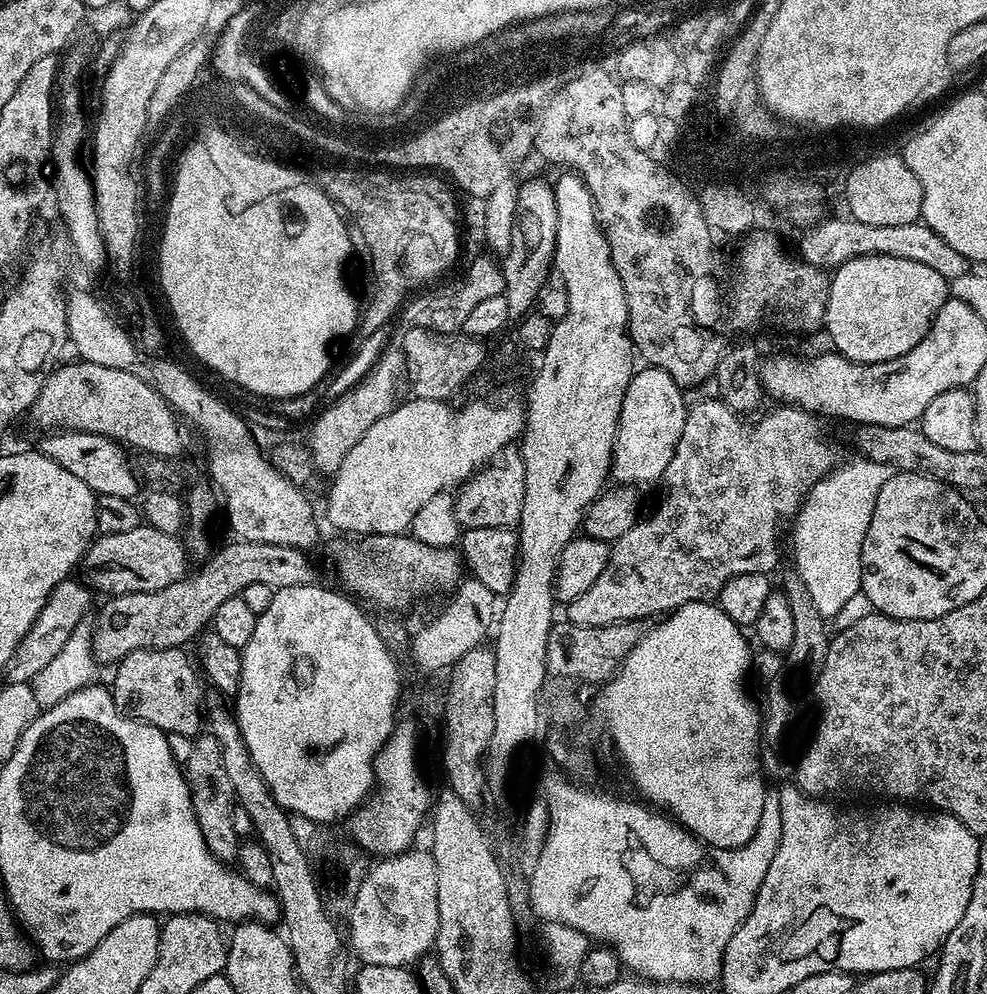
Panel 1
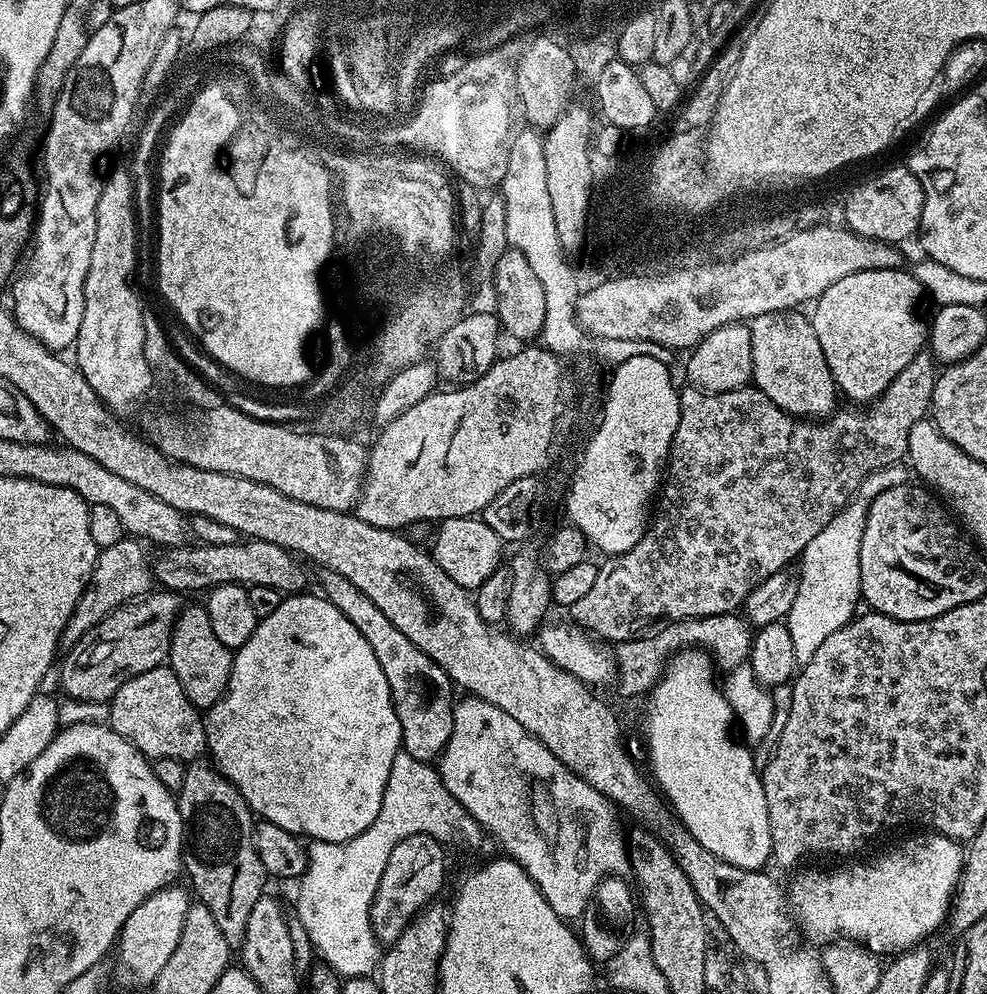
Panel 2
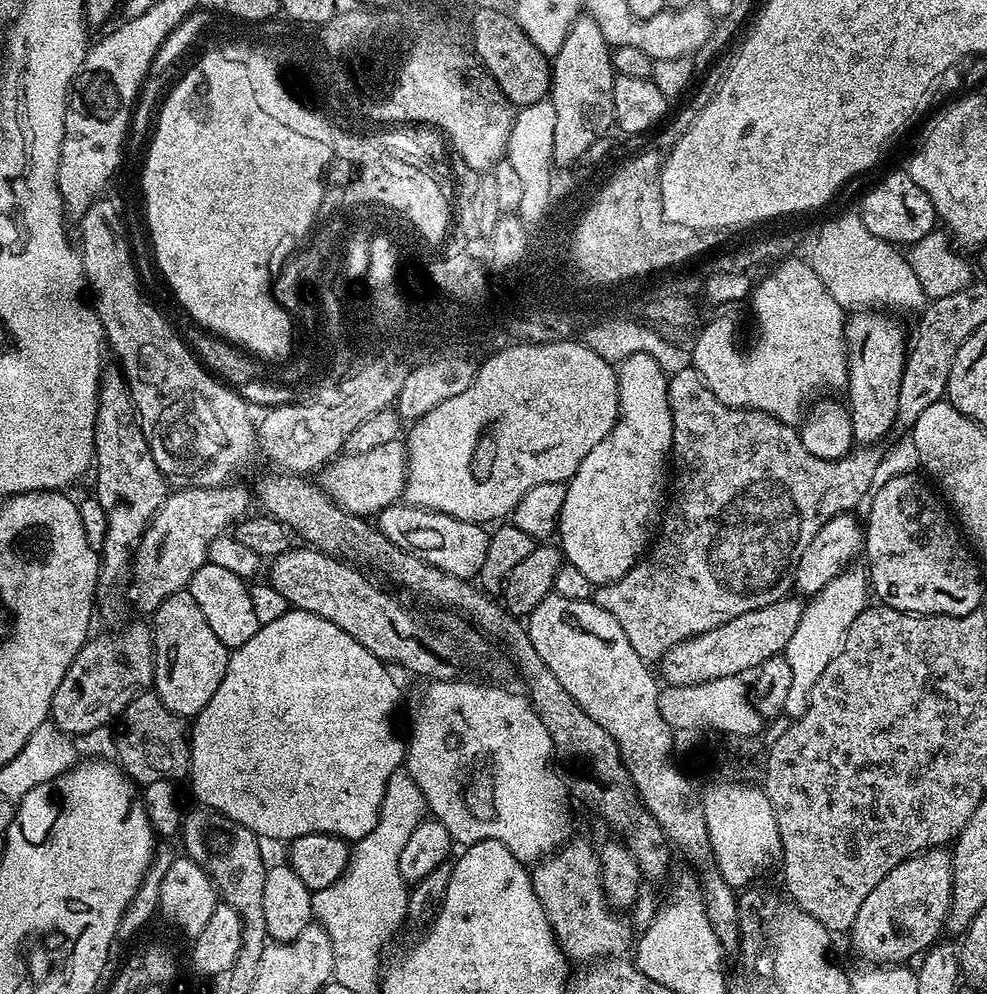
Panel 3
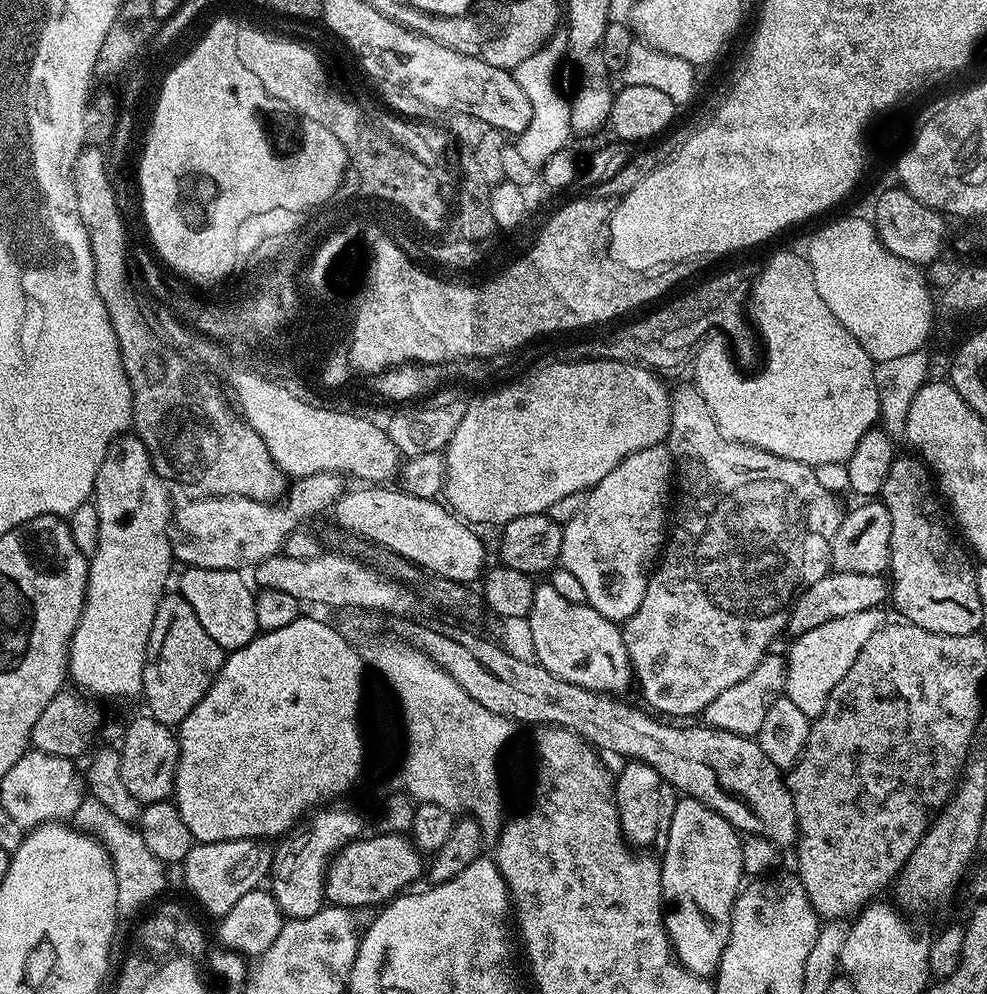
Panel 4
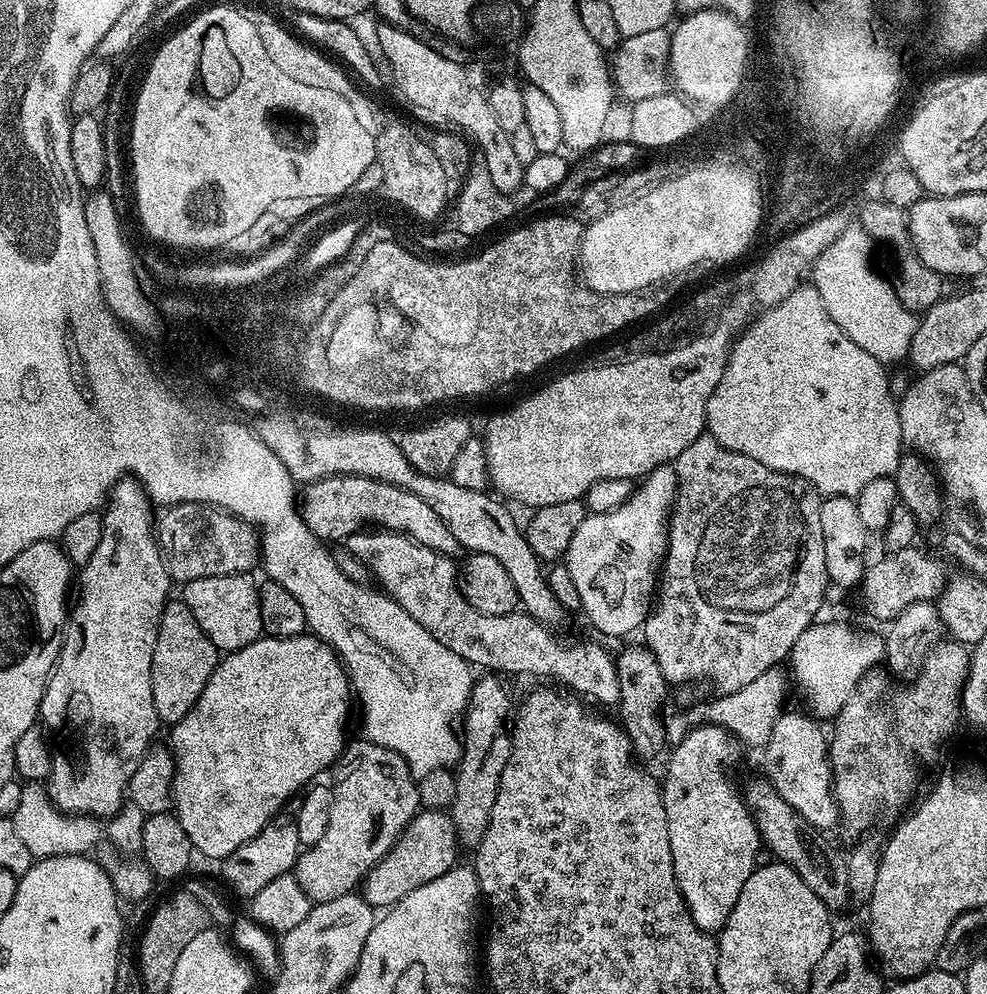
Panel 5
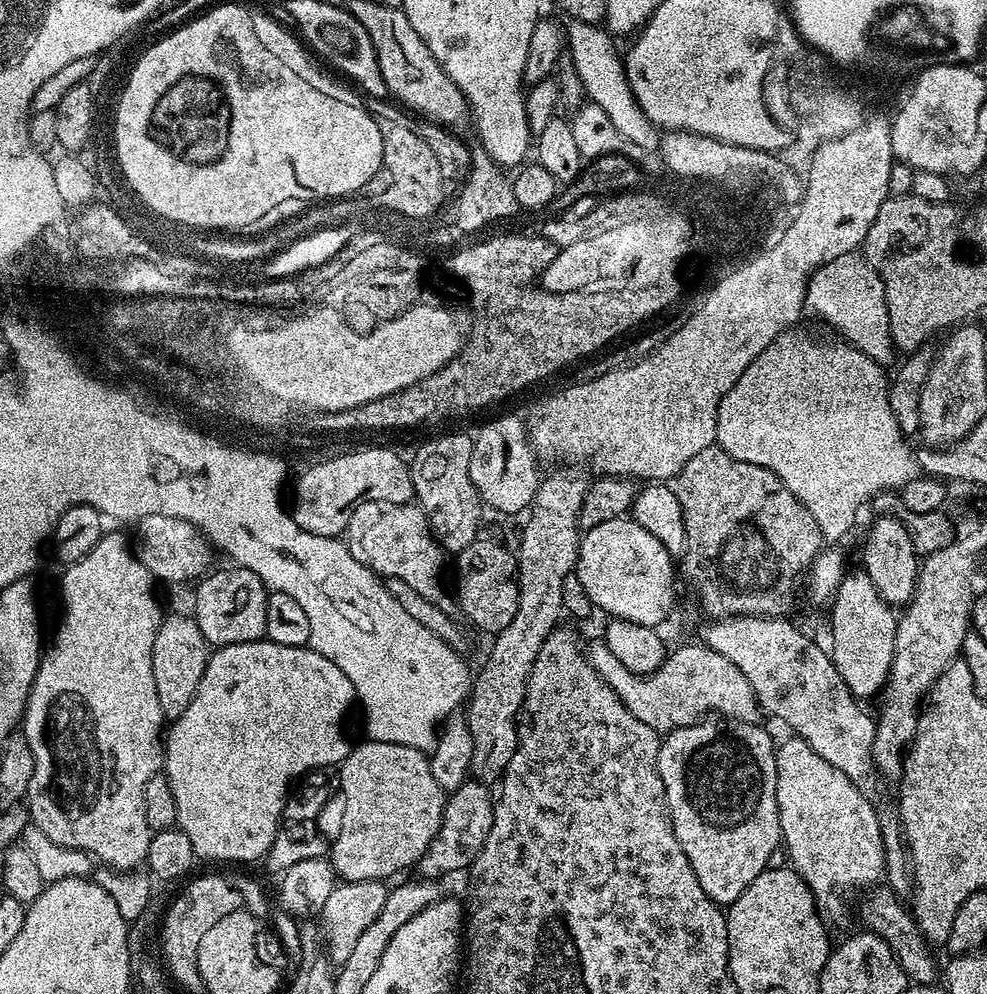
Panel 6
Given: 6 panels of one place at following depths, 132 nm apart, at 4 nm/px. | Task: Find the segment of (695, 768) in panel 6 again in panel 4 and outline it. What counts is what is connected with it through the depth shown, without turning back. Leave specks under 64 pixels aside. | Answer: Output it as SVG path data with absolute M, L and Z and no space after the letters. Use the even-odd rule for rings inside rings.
M689 795L680 798L672 817L670 816L671 812L666 820L668 841L664 844L664 856L662 855L660 860L662 894L666 905L664 925L668 931L668 939L672 941L676 959L694 974L712 978L715 977L722 954L726 950L726 942L730 938L732 911L746 876L742 862L744 840L734 825L726 822L726 818L722 818L722 814L710 810L705 804Z

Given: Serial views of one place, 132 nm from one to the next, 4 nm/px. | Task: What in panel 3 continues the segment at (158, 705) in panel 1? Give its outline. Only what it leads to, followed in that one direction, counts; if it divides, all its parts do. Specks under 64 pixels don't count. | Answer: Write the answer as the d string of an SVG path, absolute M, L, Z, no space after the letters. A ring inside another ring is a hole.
M144 690L124 707L114 735L116 737L115 759L125 776L143 786L159 780L183 781L190 772L192 745L185 721L174 715L156 696L155 691Z

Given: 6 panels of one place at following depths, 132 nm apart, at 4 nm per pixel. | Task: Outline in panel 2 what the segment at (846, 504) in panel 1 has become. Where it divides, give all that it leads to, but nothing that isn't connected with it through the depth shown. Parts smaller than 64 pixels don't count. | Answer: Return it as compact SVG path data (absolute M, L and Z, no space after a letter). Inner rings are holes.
M892 464L877 472L871 472L862 482L860 491L849 500L848 505L836 514L826 526L804 547L798 557L798 598L794 598L794 606L790 606L790 614L786 621L790 630L790 638L794 638L794 654L797 665L804 665L814 658L814 650L854 617L854 606L862 599L860 594L860 551L862 550L862 534L866 530L868 506L871 500L878 498L886 490L905 483L910 472L907 467Z

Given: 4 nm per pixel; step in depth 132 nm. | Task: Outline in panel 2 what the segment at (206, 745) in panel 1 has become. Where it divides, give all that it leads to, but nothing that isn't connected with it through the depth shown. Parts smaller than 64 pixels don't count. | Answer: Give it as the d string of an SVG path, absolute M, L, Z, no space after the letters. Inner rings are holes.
M192 762L185 767L182 786L180 791L175 793L175 797L184 823L182 868L186 876L188 872L187 883L195 899L204 904L206 910L210 910L210 914L214 914L214 922L218 922L218 930L222 930L222 938L226 938L229 949L239 949L240 943L244 941L250 910L254 910L254 902L258 902L258 898L266 892L266 873L255 848L253 836L254 813L238 789L208 762Z

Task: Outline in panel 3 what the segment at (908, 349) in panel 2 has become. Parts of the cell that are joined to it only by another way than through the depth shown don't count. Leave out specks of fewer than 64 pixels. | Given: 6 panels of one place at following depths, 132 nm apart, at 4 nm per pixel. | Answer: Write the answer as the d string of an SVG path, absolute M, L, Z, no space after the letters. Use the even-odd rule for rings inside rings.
M860 310L855 314L847 317L844 325L844 339L848 341L848 386L846 389L846 407L852 418L852 439L857 445L860 446L872 446L880 440L888 431L893 431L896 422L896 410L898 408L898 390L900 389L900 383L902 382L902 374L904 373L904 361L906 359L906 340L904 344L904 332L900 329L900 324L896 320L891 320L891 315L885 314L880 310Z

